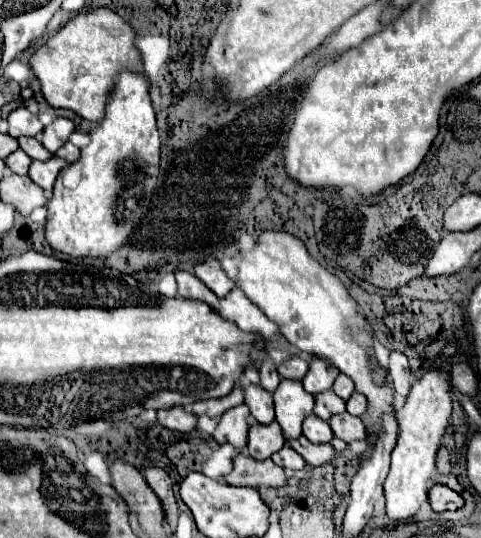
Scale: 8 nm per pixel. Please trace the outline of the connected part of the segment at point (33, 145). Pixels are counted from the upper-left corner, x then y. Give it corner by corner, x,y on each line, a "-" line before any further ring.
20,137
18,143
20,143
20,149
24,149
30,155
30,159
48,161
52,157
52,153
48,149
44,149
36,137

